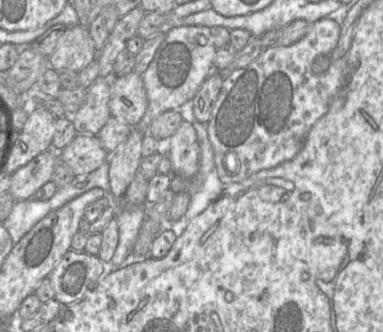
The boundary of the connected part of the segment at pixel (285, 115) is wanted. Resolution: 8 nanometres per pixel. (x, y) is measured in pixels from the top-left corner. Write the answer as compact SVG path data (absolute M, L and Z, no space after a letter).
M321 18L313 22L309 32L297 42L287 46L270 46L246 67L224 75L220 94L206 123L216 171L224 186L242 182L260 171L273 169L300 152L309 132L329 111L345 83L347 58L330 61L329 67L322 73L313 71L318 56L330 57L338 44L340 32L341 25L338 22Z

